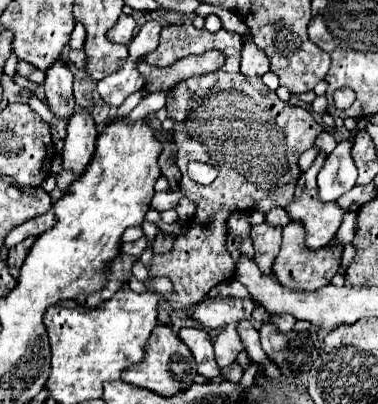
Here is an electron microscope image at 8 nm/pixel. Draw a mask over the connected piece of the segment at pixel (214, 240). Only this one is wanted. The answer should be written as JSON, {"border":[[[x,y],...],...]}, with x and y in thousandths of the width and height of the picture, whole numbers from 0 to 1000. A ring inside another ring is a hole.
{"border":[[[511,59],[437,64],[426,74],[415,124],[394,129],[384,139],[384,153],[410,168],[447,168],[500,134],[548,129],[563,119],[595,129],[595,139],[601,139],[601,153],[585,173],[558,178],[558,183],[537,183],[537,188],[489,193],[442,223],[437,267],[442,267],[447,292],[463,302],[458,347],[468,356],[468,411],[484,431],[484,441],[474,450],[474,470],[495,490],[516,495],[516,505],[521,505],[521,525],[505,540],[505,559],[495,564],[495,574],[468,584],[452,624],[426,629],[426,634],[405,634],[405,649],[394,663],[394,678],[405,678],[405,683],[452,688],[452,698],[463,708],[463,733],[447,752],[458,767],[489,767],[495,757],[532,748],[563,708],[616,688],[622,663],[616,663],[611,629],[601,624],[601,545],[606,545],[606,535],[616,525],[648,525],[648,520],[653,525],[690,520],[696,530],[706,530],[717,515],[733,515],[733,510],[754,515],[759,505],[770,505],[786,446],[796,436],[796,421],[786,406],[791,386],[817,361],[828,361],[839,337],[854,327],[854,312],[833,297],[823,272],[738,248],[733,233],[690,203],[690,193],[648,193],[632,178],[632,139],[638,139],[638,119],[643,119],[643,89],[627,79],[606,79],[590,69],[574,79],[553,79],[542,69],[516,69]],[[505,396],[558,406],[579,426],[579,436],[553,460],[532,460],[532,455],[511,450],[495,436],[495,406]]]}

